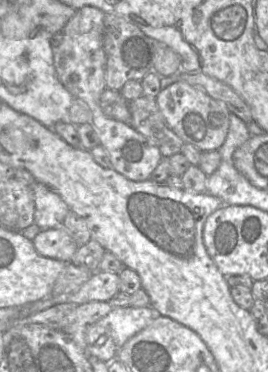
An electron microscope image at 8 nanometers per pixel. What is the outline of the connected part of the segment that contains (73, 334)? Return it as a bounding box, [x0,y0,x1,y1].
[63,301,113,354]

